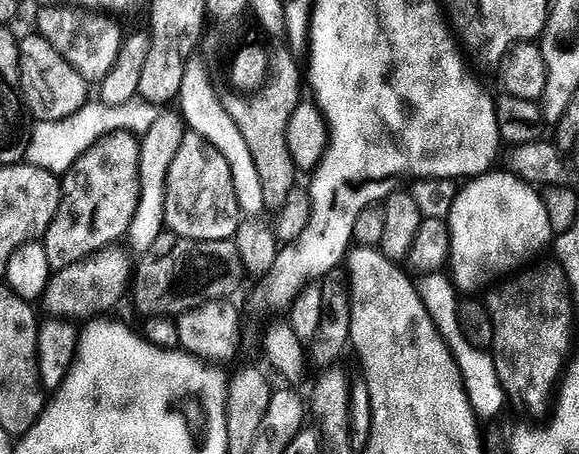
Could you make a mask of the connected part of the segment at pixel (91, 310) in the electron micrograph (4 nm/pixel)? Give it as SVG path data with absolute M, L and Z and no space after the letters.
M115 245L109 246L69 269L54 272L41 298L41 305L51 313L49 315L64 321L90 321L111 313L122 301L123 294L128 294L133 273L132 264L127 261L128 252L119 249Z

